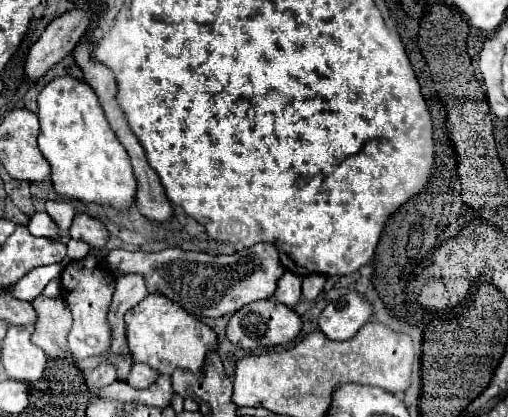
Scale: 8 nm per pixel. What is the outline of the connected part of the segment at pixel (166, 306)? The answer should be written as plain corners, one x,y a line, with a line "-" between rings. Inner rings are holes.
148,294
124,316
124,322
134,362
144,362
160,374
164,374
166,364
168,372
182,368
202,378
208,352
218,350
216,332
208,324
200,322
196,316
188,314
186,310
180,310
180,306
176,306
174,302
168,302
164,294

